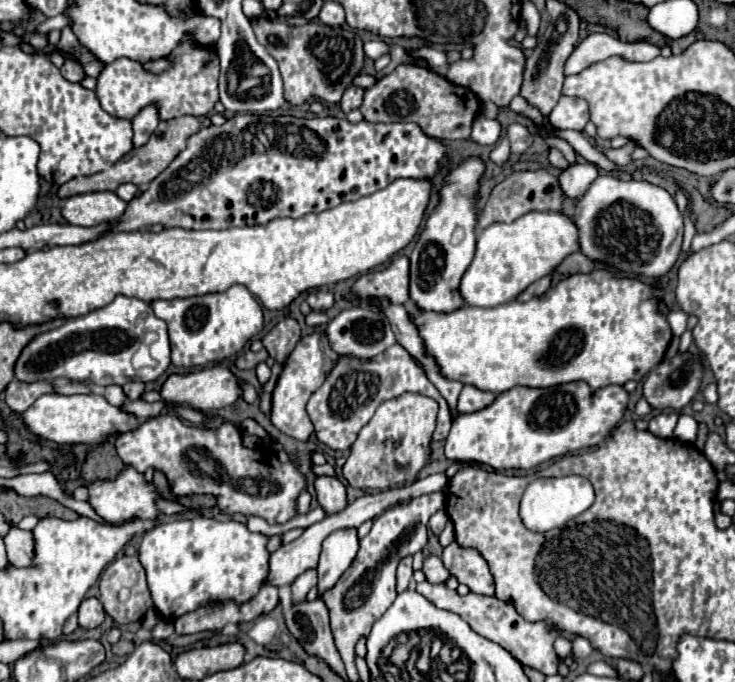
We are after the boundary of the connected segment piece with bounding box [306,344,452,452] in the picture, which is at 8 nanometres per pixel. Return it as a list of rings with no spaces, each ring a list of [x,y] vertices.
[[[394,344],[388,350],[384,350],[382,354],[364,360],[364,358],[348,358],[348,356],[338,356],[336,366],[332,368],[332,372],[328,374],[326,382],[312,394],[312,398],[308,400],[308,414],[310,420],[314,424],[316,430],[316,438],[326,444],[332,450],[350,450],[354,440],[358,438],[358,432],[370,422],[370,418],[374,416],[376,408],[392,398],[398,398],[406,392],[412,394],[422,394],[422,396],[430,396],[432,400],[438,402],[440,410],[438,410],[438,424],[436,430],[432,434],[432,440],[446,440],[450,426],[452,426],[452,418],[446,406],[446,400],[438,394],[438,390],[434,388],[434,384],[426,378],[426,374],[412,362],[410,354],[406,350],[402,350],[402,346]]]

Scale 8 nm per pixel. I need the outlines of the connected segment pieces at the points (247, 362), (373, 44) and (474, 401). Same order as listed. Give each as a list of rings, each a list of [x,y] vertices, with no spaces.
[[[265,348],[261,349],[259,352],[246,350],[236,358],[234,364],[239,370],[251,370],[260,362],[266,361],[268,357],[269,354]]]
[[[384,40],[368,41],[364,44],[365,56],[376,60],[384,54],[390,54],[390,46]]]
[[[464,386],[462,394],[458,398],[458,412],[460,414],[470,414],[470,412],[478,412],[486,406],[490,406],[494,402],[494,394],[486,394],[482,390],[474,390],[474,386]]]

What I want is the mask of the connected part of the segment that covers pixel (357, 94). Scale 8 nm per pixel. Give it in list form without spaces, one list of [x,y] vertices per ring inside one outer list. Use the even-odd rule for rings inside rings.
[[[350,86],[350,88],[346,90],[346,94],[344,94],[340,106],[342,106],[342,110],[348,114],[350,110],[360,108],[362,98],[364,98],[364,88],[360,88],[360,86]]]

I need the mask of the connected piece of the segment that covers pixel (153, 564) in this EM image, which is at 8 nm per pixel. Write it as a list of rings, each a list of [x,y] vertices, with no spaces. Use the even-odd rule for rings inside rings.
[[[174,518],[172,522],[160,524],[154,530],[150,530],[138,544],[138,558],[140,564],[146,570],[146,580],[148,580],[148,590],[152,594],[154,608],[162,620],[176,620],[188,612],[198,610],[200,606],[208,604],[218,604],[218,602],[236,602],[244,604],[252,600],[262,584],[268,578],[268,540],[270,536],[260,534],[260,532],[250,532],[246,524],[242,522],[220,522],[214,518]]]

